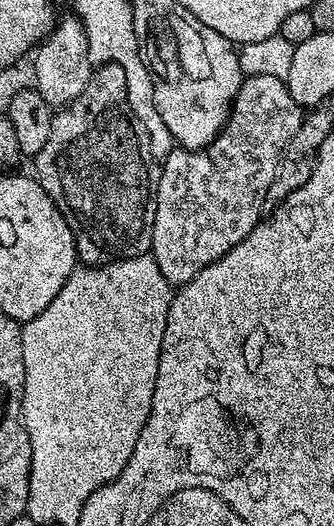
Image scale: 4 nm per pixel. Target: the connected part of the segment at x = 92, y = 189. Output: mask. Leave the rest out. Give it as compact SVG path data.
M102 63L94 70L83 91L54 114L47 145L39 149L35 163L36 178L67 221L82 264L100 265L112 263L116 258L130 259L144 255L152 248L159 163L149 150L145 126L128 103L124 67L117 63Z

